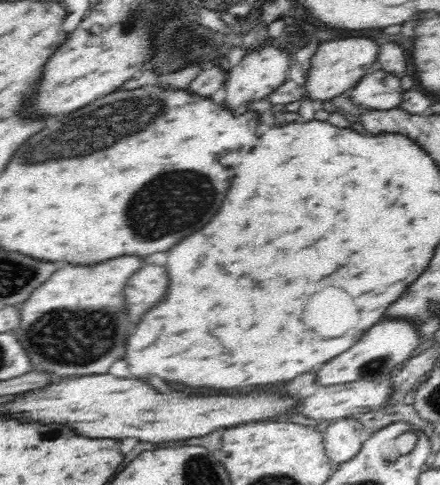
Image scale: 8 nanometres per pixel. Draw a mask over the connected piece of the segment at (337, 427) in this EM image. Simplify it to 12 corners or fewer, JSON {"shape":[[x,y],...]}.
{"shape":[[356,419],[329,422],[327,455],[349,462],[371,436]]}

